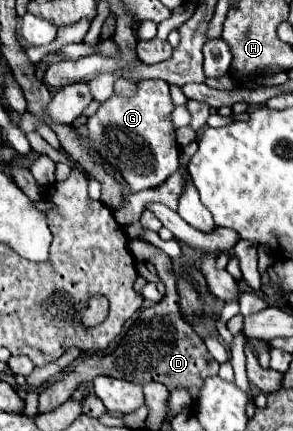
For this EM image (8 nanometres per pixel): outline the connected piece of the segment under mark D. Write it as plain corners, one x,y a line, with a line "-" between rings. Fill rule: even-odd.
131,240
129,250
133,252
135,258
143,258
145,262
155,264
157,276
161,278
161,282
167,288
163,302
155,304
151,308
145,308
141,312
141,318
137,318
129,328
131,338
121,340
113,354
85,356
79,360
75,370
71,370
63,376
63,380
41,390
39,412
53,412
55,408
59,408
63,402
67,402
73,396
73,392
79,388
79,384
91,382
99,374
109,374
113,378
123,378
123,380
129,380
135,384
155,380
155,382
163,382
169,390
173,390
177,386
185,386
185,388
189,388
191,396
195,398
197,388
203,384
205,376
215,376
219,372
219,362
215,362
215,358
207,352
199,334
179,314
179,294
177,294
177,276
173,272
173,260
161,248
151,246
149,242
143,242
143,240

